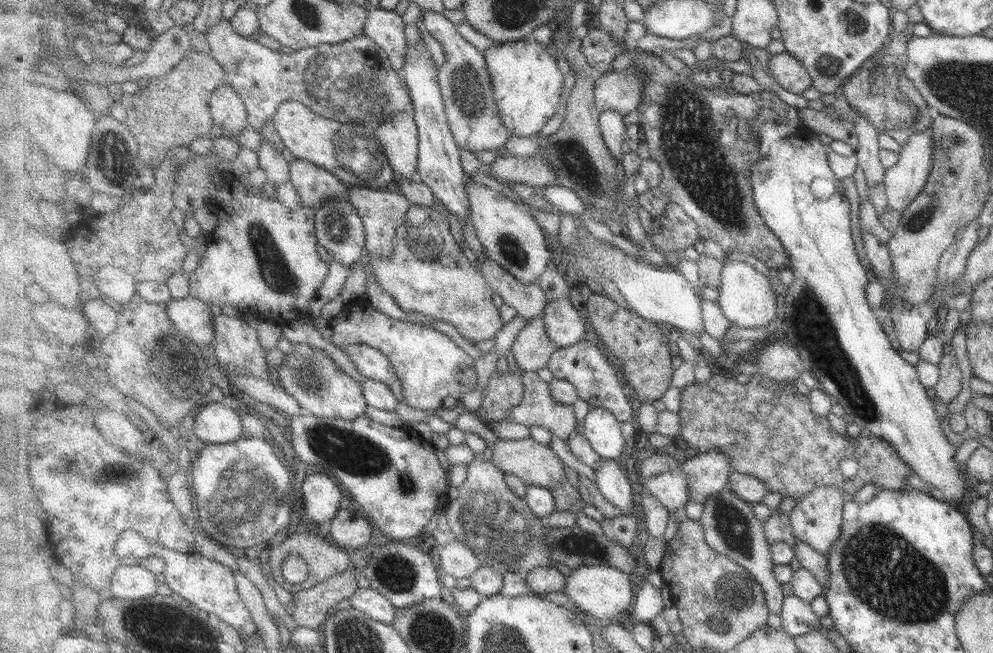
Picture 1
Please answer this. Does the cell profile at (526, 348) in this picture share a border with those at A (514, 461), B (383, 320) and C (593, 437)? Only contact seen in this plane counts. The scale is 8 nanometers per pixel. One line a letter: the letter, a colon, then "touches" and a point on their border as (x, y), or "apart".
A: apart
B: apart
C: apart

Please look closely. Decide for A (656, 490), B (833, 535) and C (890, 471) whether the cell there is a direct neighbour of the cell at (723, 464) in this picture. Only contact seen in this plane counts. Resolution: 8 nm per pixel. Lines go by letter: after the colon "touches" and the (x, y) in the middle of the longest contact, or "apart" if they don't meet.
A: touches (686, 480)
B: apart
C: touches (722, 453)

